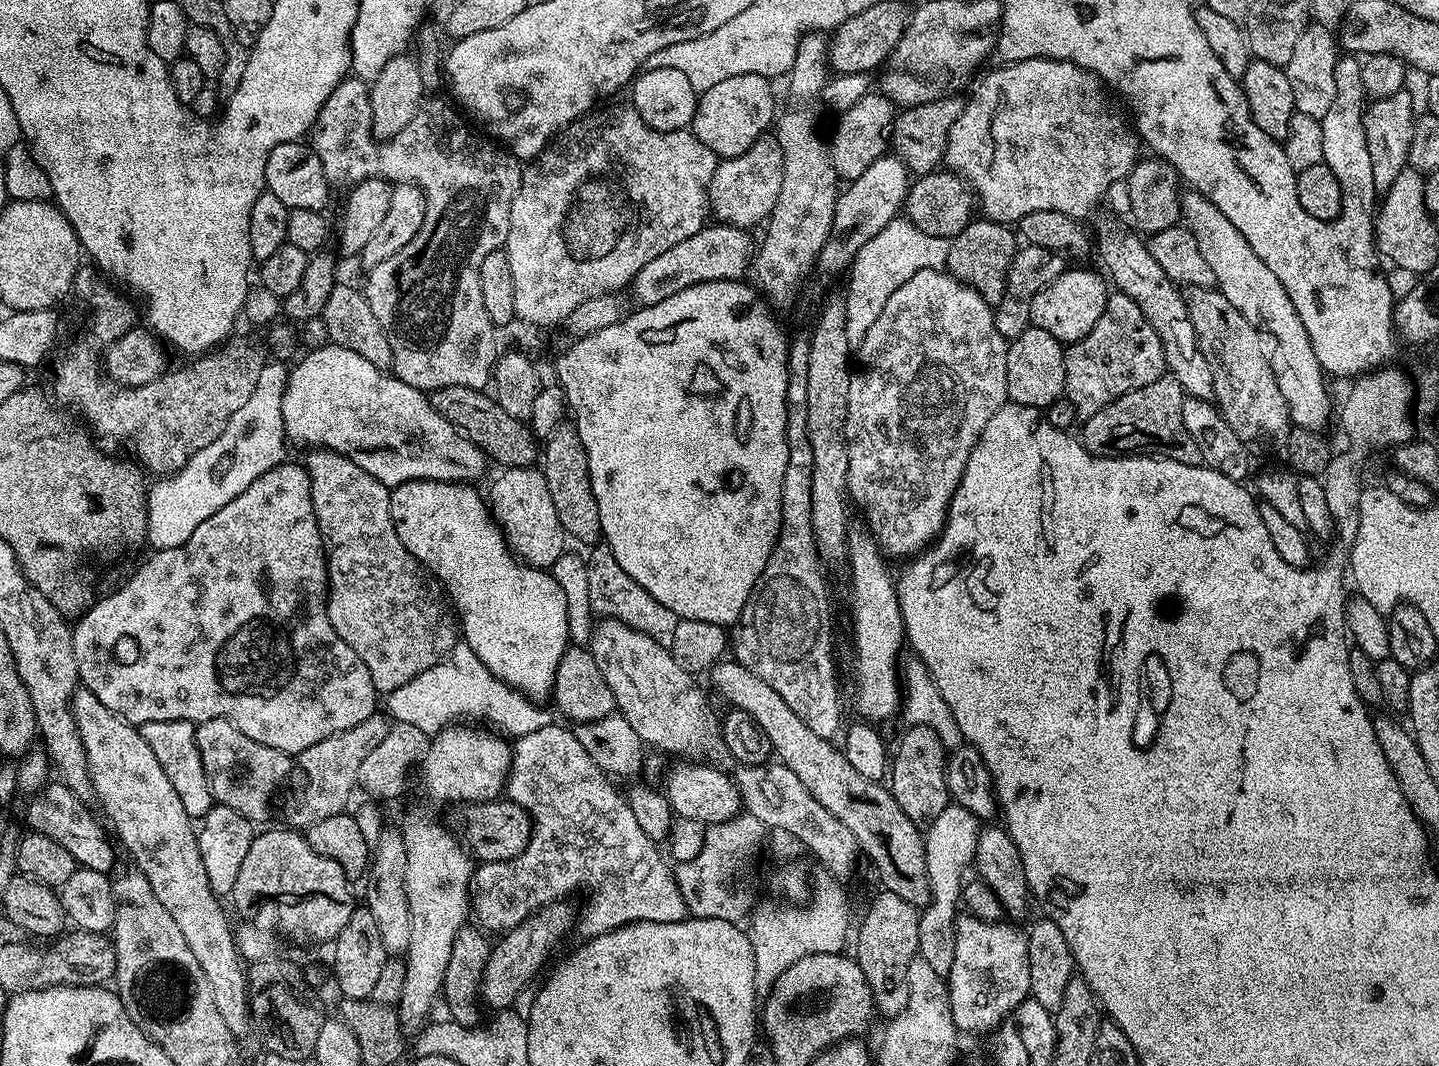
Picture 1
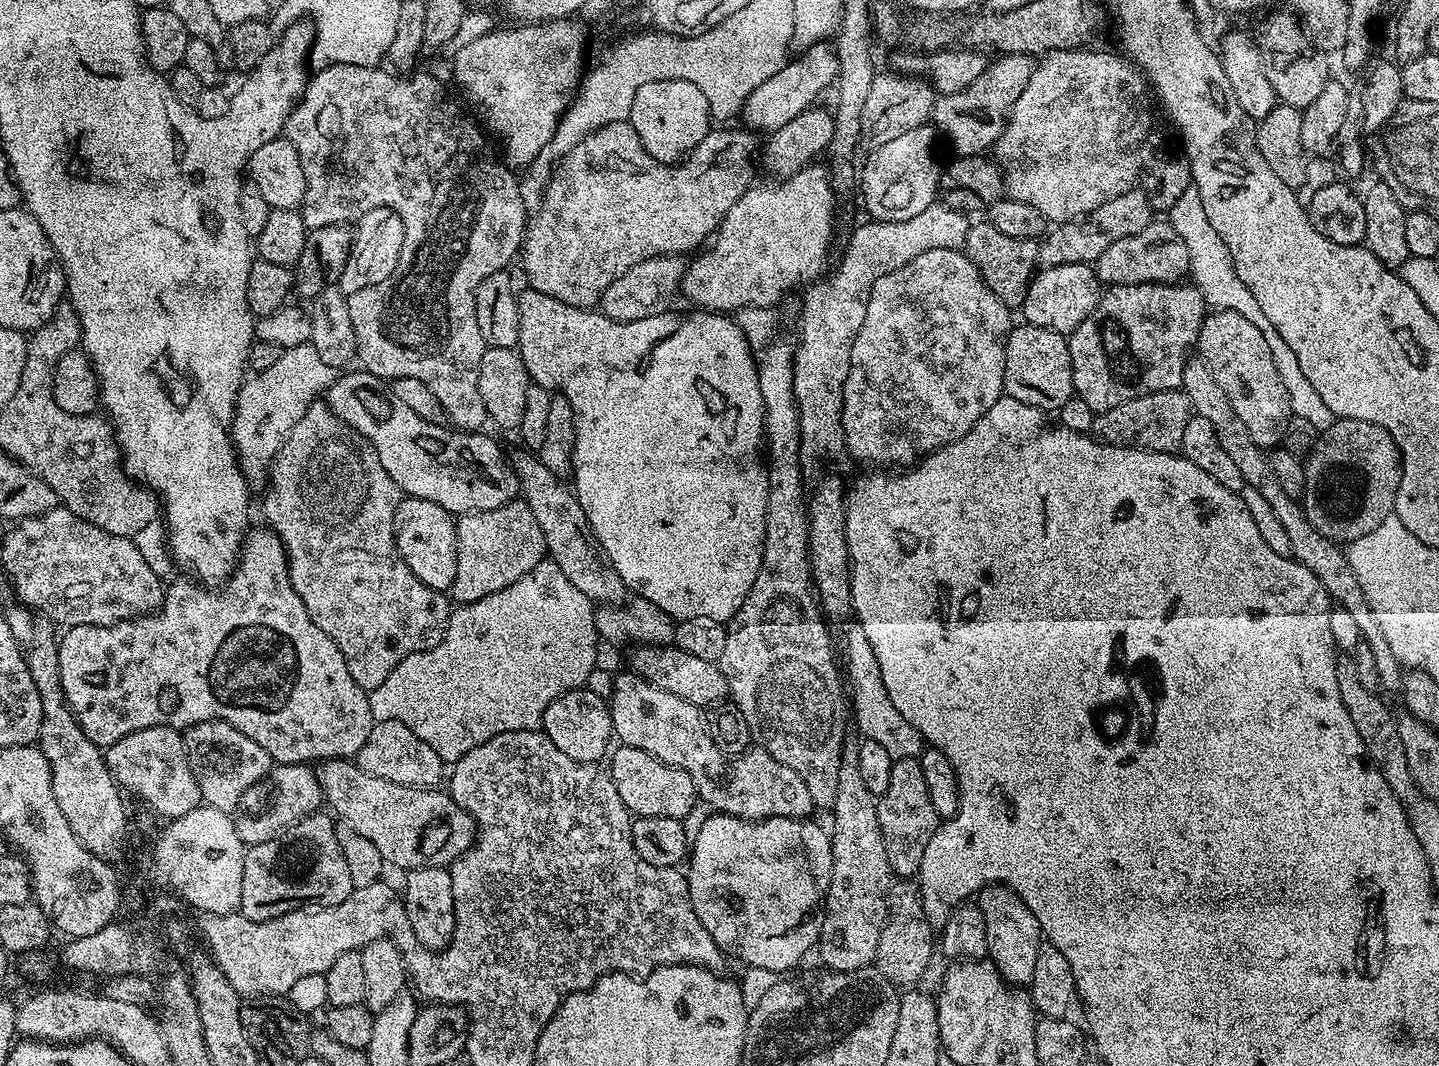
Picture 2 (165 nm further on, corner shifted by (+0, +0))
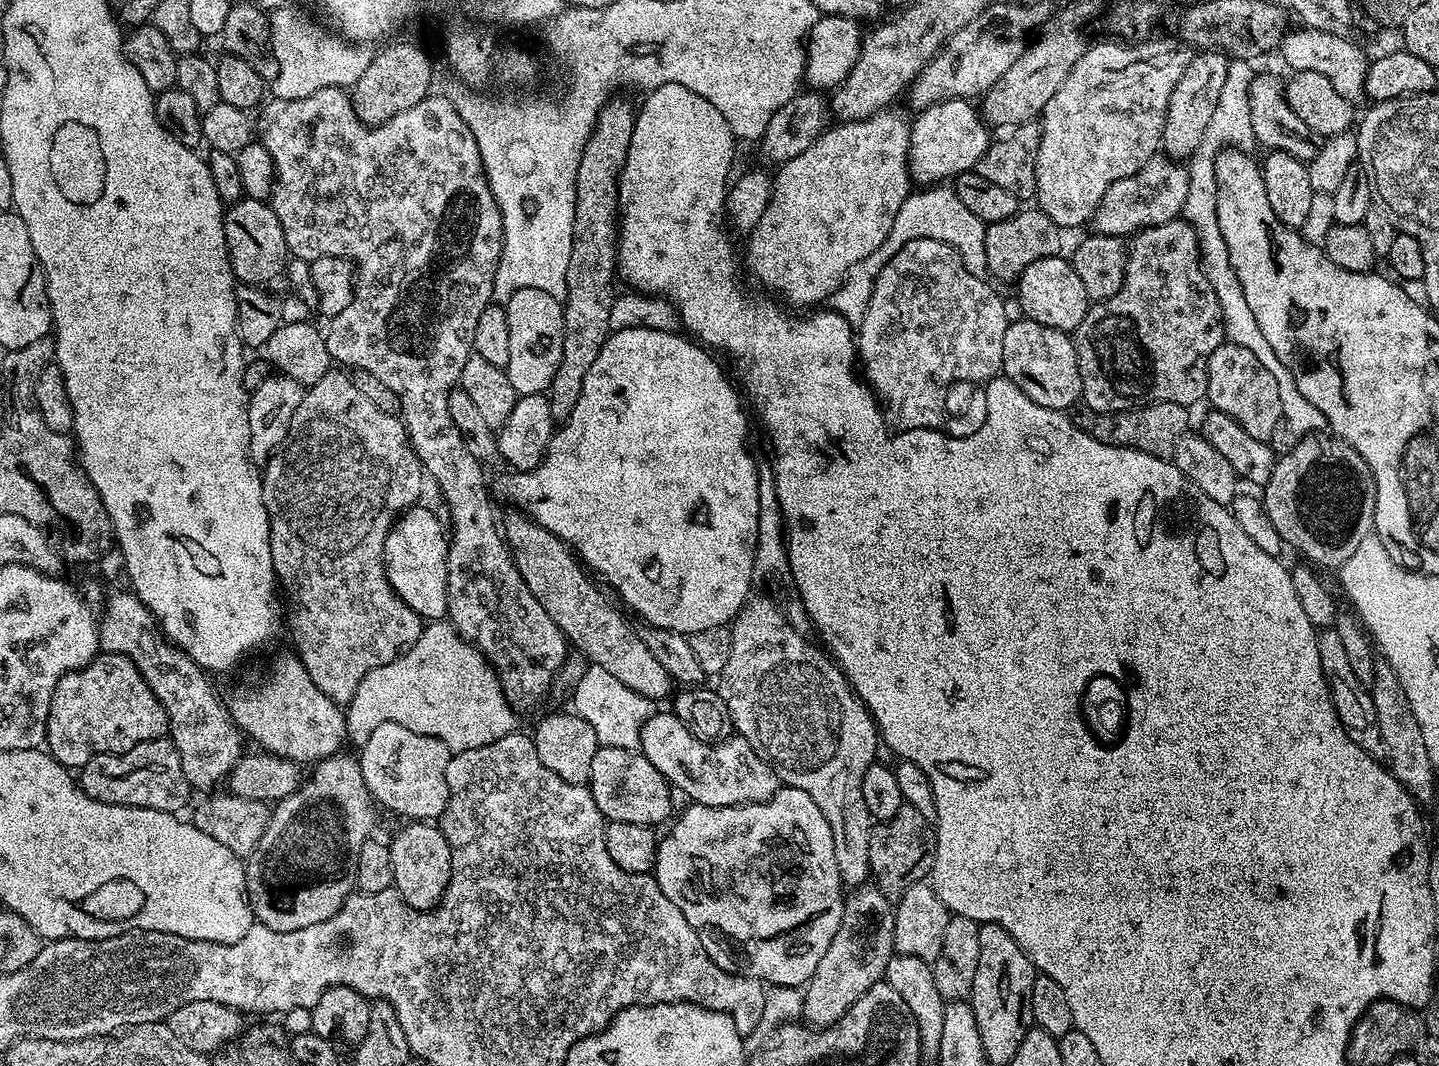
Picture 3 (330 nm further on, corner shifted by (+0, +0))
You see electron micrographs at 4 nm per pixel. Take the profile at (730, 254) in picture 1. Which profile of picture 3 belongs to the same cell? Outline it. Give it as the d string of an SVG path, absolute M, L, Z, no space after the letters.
M892 111L876 112L874 115L861 120L845 120L833 123L833 128L831 125L827 130L821 132L820 137L804 153L798 154L798 158L790 158L790 162L781 164L775 169L772 193L770 194L770 202L766 206L766 214L762 214L758 226L747 237L748 264L746 260L746 268L747 271L748 268L752 271L753 278L762 287L777 292L777 294L772 294L779 297L781 301L789 300L792 304L816 304L812 306L823 305L820 303L823 300L825 303L834 294L834 290L838 290L838 286L842 286L846 274L850 274L850 266L862 262L862 258L874 254L874 250L878 250L878 246L882 246L882 242L886 242L886 234L890 234L890 226L894 226L894 218L898 214L902 202L906 202L910 191L910 177L908 174L908 134L910 124L907 119L904 121L902 113Z

